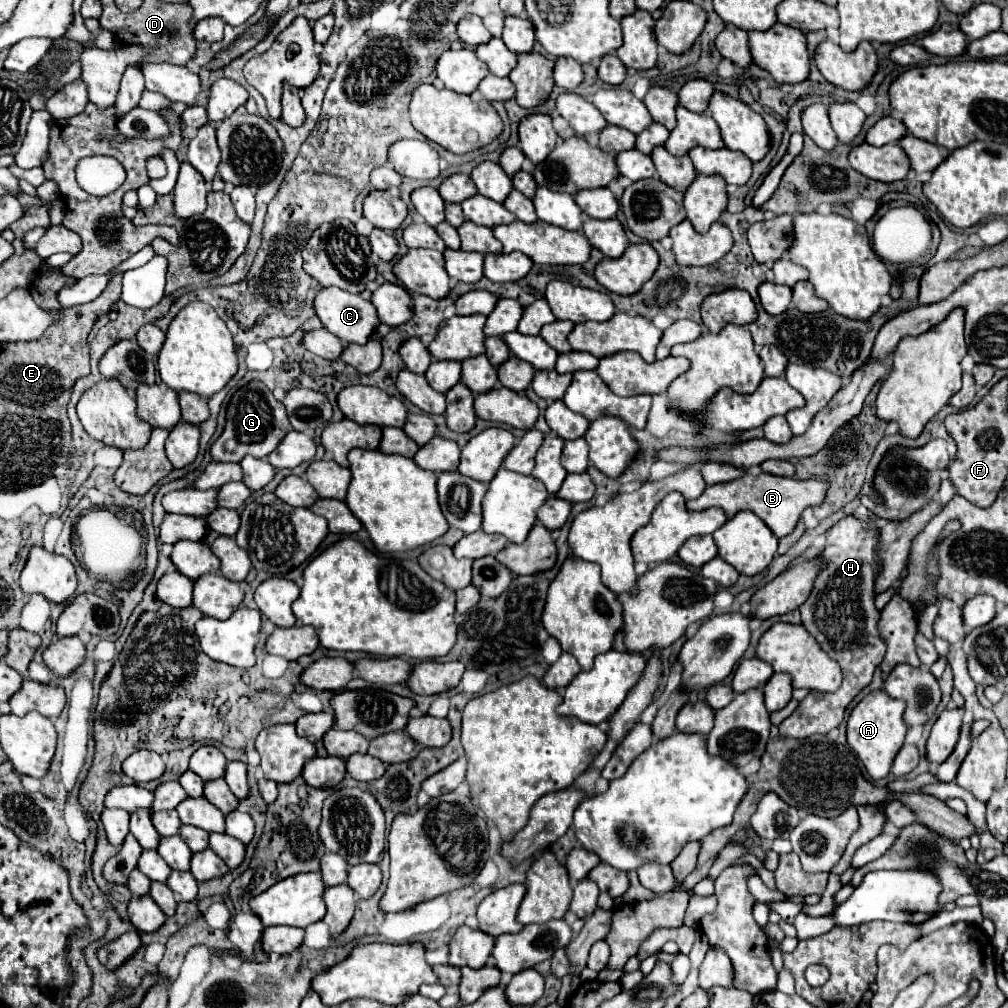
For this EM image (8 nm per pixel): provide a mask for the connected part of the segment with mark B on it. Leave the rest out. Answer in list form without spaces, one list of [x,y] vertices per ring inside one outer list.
[[[744,474],[742,478],[736,478],[732,482],[722,482],[722,484],[714,484],[708,486],[702,496],[686,502],[688,510],[706,510],[710,506],[718,506],[724,510],[724,514],[728,518],[732,518],[736,512],[740,510],[750,510],[754,512],[760,520],[764,520],[768,524],[768,528],[778,536],[786,536],[794,530],[800,514],[804,512],[804,508],[808,506],[816,506],[824,500],[828,490],[828,484],[824,480],[796,480],[796,478],[780,478],[780,476],[772,476],[772,474]]]

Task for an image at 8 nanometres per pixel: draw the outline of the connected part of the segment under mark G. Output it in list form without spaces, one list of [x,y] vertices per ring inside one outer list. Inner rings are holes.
[[[252,380],[232,394],[226,408],[224,432],[210,446],[210,454],[218,462],[240,462],[246,454],[254,458],[266,458],[288,432],[290,432],[290,422],[284,404],[272,396],[272,390],[264,382]]]

